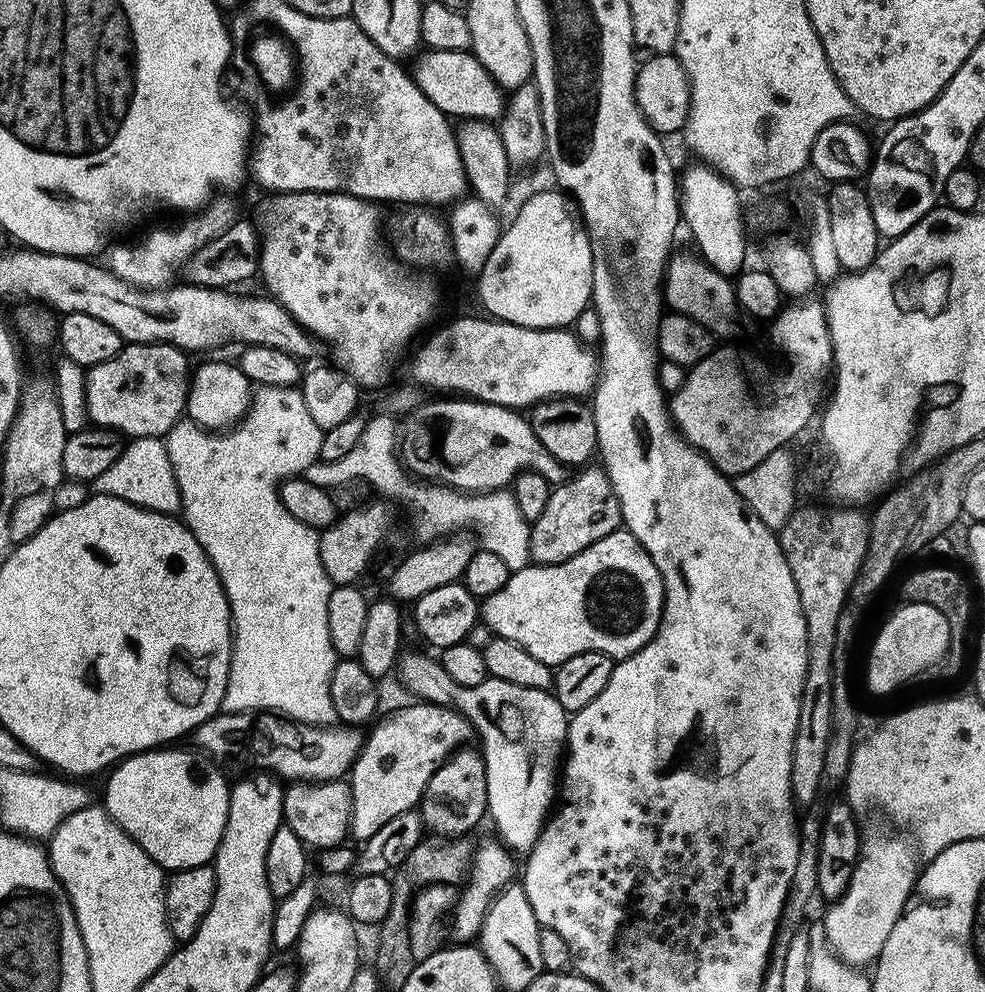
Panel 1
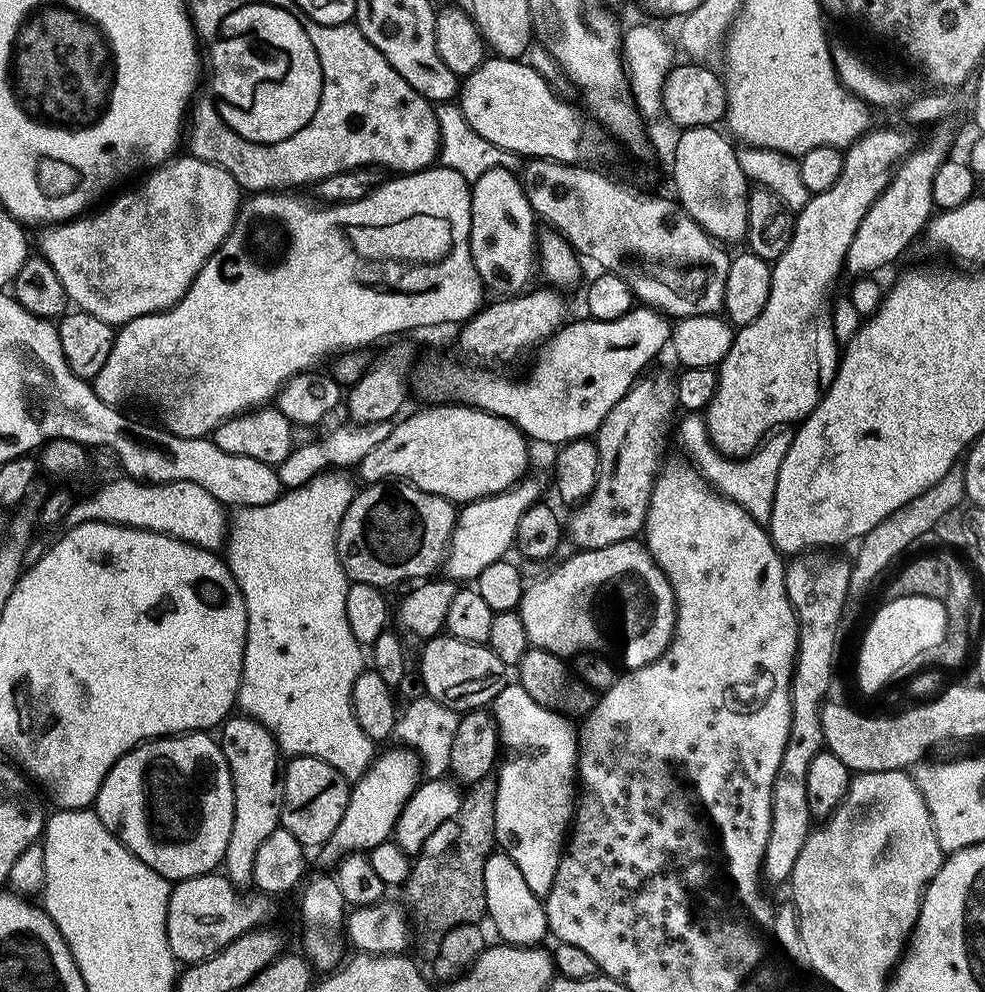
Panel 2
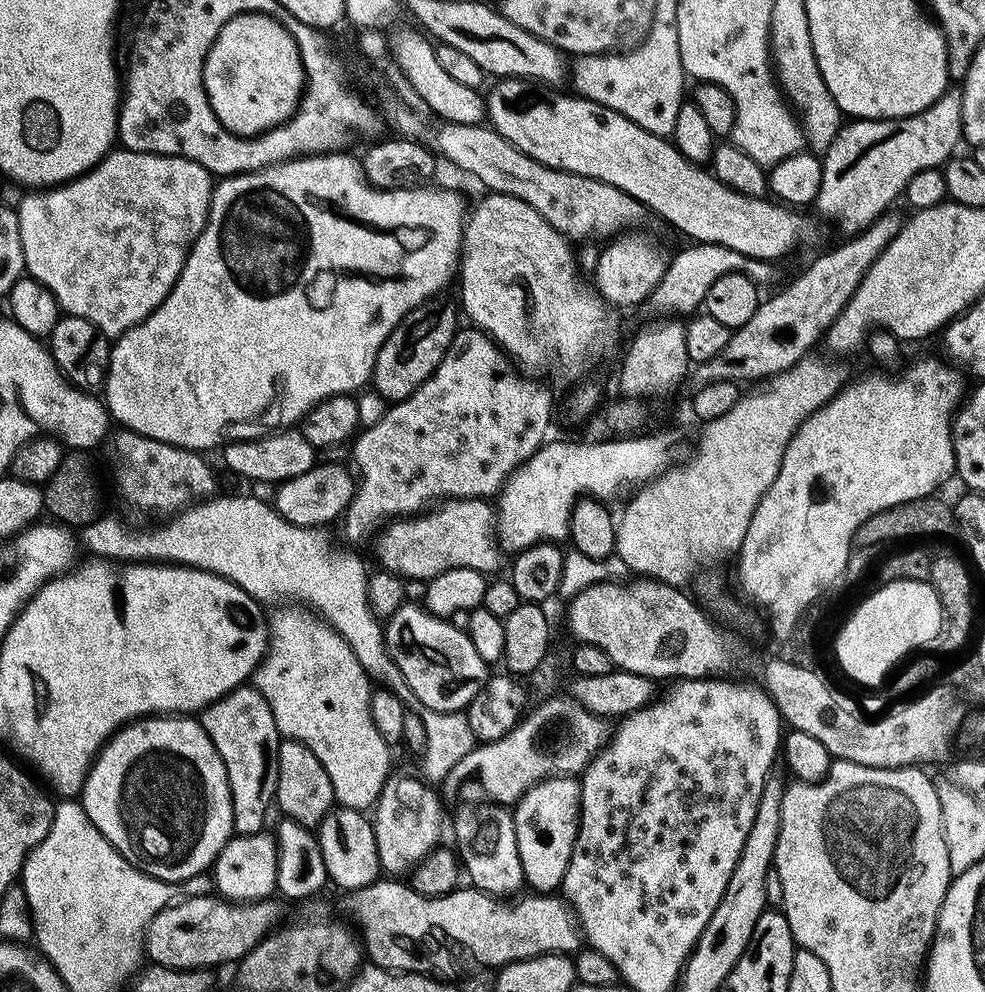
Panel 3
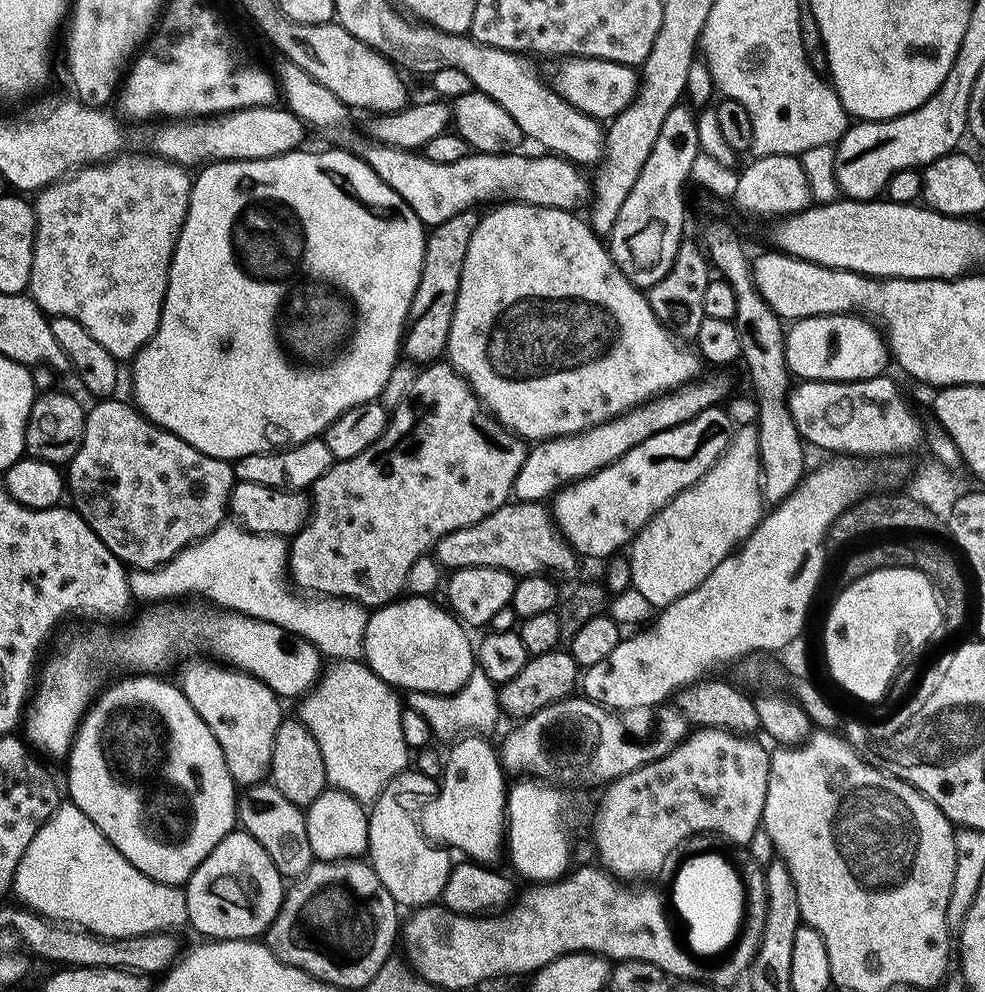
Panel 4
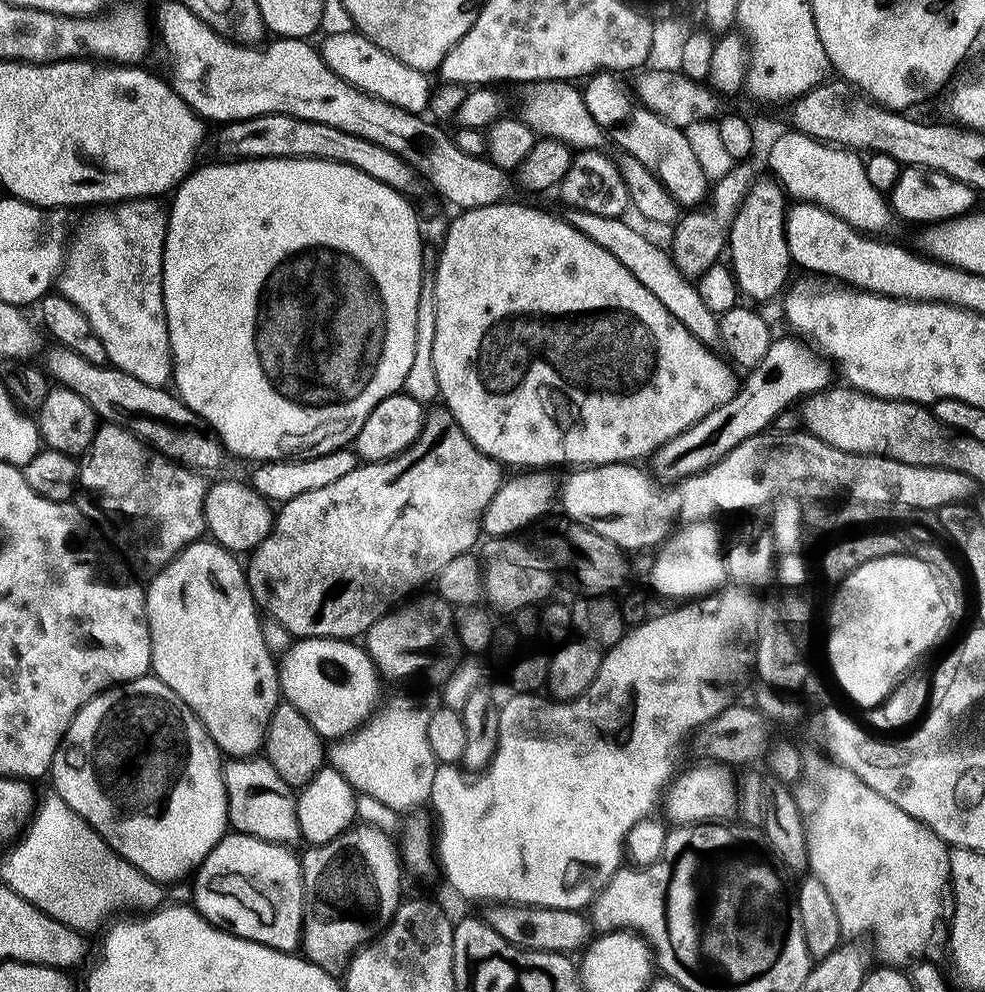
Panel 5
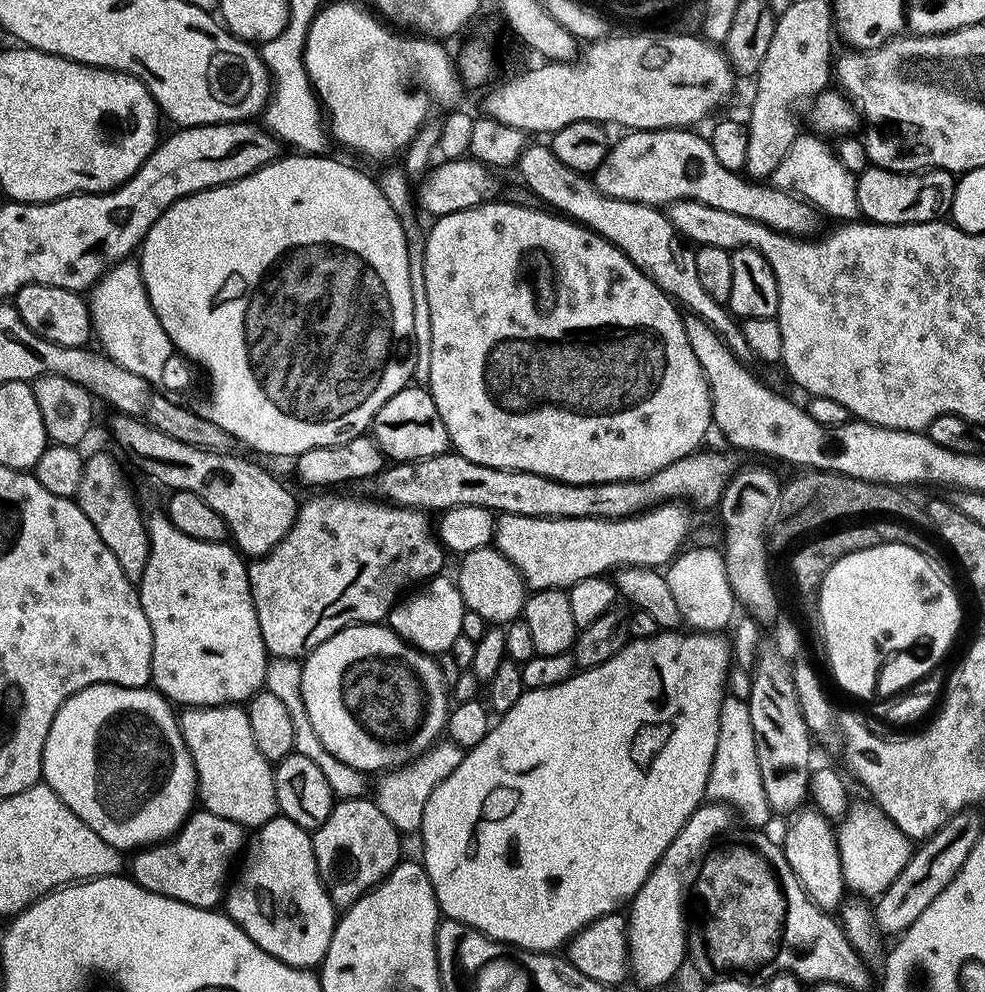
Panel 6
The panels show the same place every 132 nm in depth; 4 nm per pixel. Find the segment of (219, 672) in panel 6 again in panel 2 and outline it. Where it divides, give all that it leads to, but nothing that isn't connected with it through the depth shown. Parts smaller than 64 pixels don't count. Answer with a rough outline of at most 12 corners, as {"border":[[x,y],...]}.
{"border":[[243,714],[219,732],[234,786],[222,872],[252,884],[280,827],[282,753]]}

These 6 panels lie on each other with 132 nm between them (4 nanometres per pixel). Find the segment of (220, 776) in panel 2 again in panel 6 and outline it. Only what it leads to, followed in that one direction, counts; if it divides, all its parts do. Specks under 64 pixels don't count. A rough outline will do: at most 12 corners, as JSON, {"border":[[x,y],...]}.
{"border":[[92,684],[54,718],[48,784],[110,846],[198,800],[173,705]]}

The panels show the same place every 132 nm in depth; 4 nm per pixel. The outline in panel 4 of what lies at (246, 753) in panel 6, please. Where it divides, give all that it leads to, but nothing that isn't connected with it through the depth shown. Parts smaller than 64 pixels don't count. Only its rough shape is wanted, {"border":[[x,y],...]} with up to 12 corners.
{"border":[[270,782],[239,793],[238,824],[285,878],[314,862],[305,809]]}

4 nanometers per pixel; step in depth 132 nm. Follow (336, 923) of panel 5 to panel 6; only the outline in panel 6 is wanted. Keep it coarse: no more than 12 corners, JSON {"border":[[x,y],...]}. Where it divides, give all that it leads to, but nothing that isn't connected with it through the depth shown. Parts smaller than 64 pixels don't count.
{"border":[[337,799],[311,837],[333,905],[351,907],[402,859],[375,799]]}

